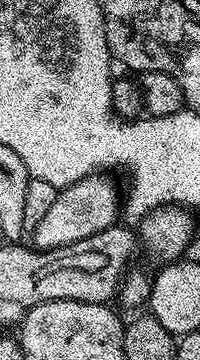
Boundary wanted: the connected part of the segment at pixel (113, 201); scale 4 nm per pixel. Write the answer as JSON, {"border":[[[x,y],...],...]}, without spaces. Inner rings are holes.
{"border":[[[91,175],[72,183],[67,189],[59,189],[56,203],[44,215],[44,220],[32,231],[33,248],[55,249],[61,245],[80,243],[92,234],[112,227],[120,217],[120,189],[106,175]],[[119,213],[119,217],[118,217]]]}

